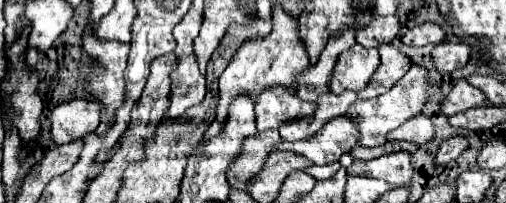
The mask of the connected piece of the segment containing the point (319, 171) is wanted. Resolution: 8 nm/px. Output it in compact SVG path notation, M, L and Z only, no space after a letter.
M335 162L329 166L309 166L309 168L305 168L305 172L311 174L313 178L331 178L339 168L341 168L339 162Z

